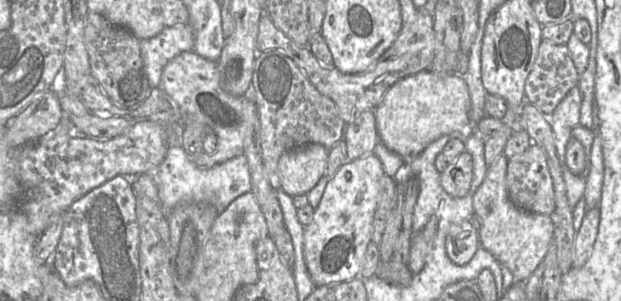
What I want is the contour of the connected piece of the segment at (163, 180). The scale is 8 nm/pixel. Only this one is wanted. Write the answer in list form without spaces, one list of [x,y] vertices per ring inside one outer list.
[[[180,122],[168,124],[168,151],[165,159],[154,171],[158,199],[165,212],[187,204],[211,204],[218,212],[225,210],[236,198],[251,191],[251,175],[244,154],[211,168],[197,167],[181,147],[183,125]]]

